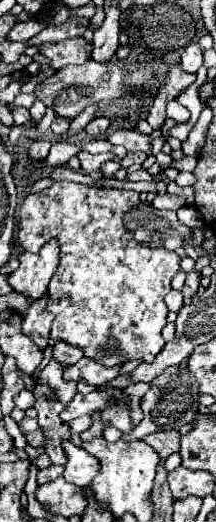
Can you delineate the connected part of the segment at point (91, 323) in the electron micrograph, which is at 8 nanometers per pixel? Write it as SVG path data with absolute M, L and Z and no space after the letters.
M59 180L51 188L29 194L19 210L17 236L19 244L27 252L39 252L49 240L57 240L61 246L61 262L49 284L47 310L55 314L51 338L67 342L83 350L85 358L97 360L103 366L125 364L127 360L153 362L163 350L165 340L161 330L167 324L165 294L171 290L171 278L179 272L179 256L163 246L151 248L145 242L137 242L125 228L125 214L139 206L139 194L107 188L87 188L81 184Z

